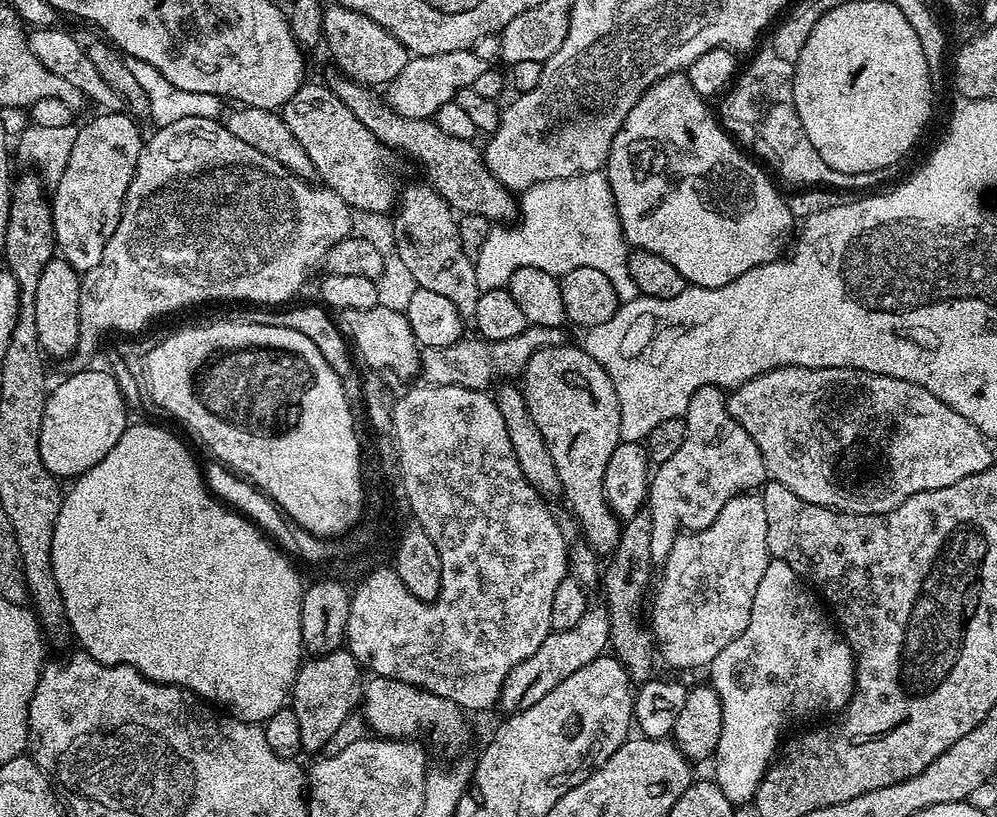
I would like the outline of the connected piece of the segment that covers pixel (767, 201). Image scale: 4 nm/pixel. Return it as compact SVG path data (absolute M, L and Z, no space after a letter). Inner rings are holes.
M672 72L669 76L663 76L661 80L654 82L641 94L636 105L626 114L626 118L610 146L606 175L610 182L610 190L614 194L614 202L620 215L624 238L633 249L658 254L658 258L666 258L666 262L670 262L670 266L674 266L674 270L678 270L678 274L682 274L682 278L689 285L697 288L721 288L734 282L734 278L746 274L746 270L750 270L754 266L762 266L769 264L772 260L781 259L782 253L789 247L790 237L793 235L794 219L790 210L787 209L785 197L772 185L773 177L767 171L764 173L754 161L747 160L736 149L737 141L725 131L717 113L713 109L712 113L708 109L708 104L709 101L705 97L699 96L694 90L694 86L690 86L684 72Z

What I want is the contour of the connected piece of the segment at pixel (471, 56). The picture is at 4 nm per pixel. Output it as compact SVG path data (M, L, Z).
M471 49L446 51L445 54L411 57L398 78L389 84L386 99L396 113L415 120L431 119L442 107L455 99L458 90L470 88L488 67Z

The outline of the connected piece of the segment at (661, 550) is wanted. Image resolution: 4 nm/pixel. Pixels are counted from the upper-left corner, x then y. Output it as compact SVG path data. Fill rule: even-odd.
M703 384L690 398L682 419L686 426L686 438L682 438L682 446L667 462L655 465L647 488L646 511L652 523L650 554L656 562L662 562L668 556L670 546L676 541L681 529L701 532L714 522L714 518L718 518L722 506L726 506L730 498L751 493L769 479L766 466L762 462L762 450L754 446L750 434L746 434L746 430L742 430L740 423L730 414L725 389L717 388L714 384Z

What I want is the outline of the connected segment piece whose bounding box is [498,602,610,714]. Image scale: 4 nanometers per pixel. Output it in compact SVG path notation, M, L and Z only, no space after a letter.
M593 603L586 610L586 614L582 614L578 626L570 626L570 630L551 632L546 638L546 642L542 642L542 646L538 646L538 650L534 650L534 654L530 654L530 658L518 662L518 666L514 666L514 670L510 670L510 674L506 674L506 682L502 686L498 701L499 711L504 714L521 712L534 706L534 702L542 702L542 698L546 698L546 694L550 694L550 690L554 690L554 686L558 686L558 682L570 678L570 674L582 670L582 666L590 666L590 662L605 655L610 648L609 638L608 609L604 607L603 603Z

